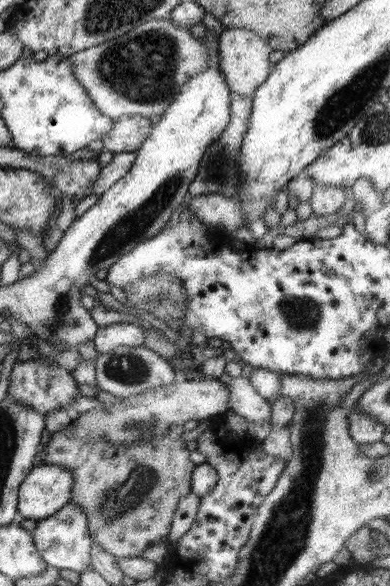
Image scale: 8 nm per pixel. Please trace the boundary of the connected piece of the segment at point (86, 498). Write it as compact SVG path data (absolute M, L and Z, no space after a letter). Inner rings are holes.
M70 423L63 430L51 434L41 464L61 466L73 475L69 503L76 504L86 514L92 542L99 544L105 553L116 559L139 557L153 544L167 544L175 509L181 498L191 493L191 478L196 468L189 458L186 442L179 436L161 435L159 438L157 435L157 438L149 442L139 442L133 446L113 446L105 438L75 440L71 438L71 429L73 424Z

